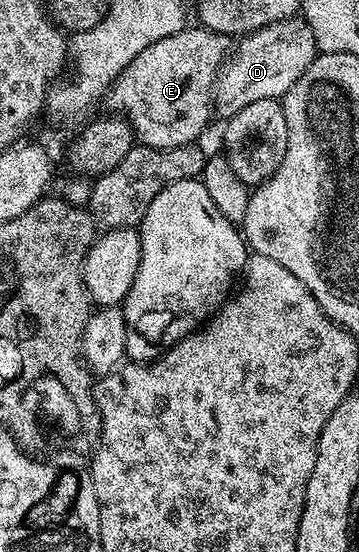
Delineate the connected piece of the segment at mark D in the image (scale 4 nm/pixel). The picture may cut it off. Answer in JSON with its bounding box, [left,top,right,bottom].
[217,16,316,119]

